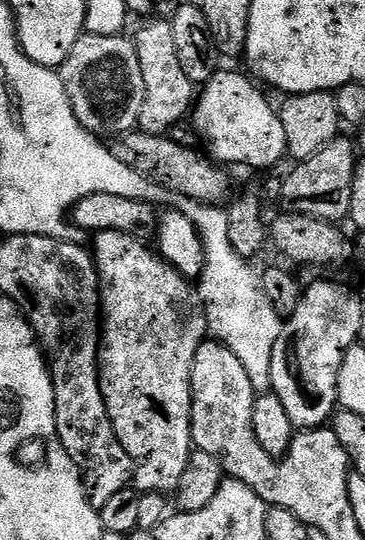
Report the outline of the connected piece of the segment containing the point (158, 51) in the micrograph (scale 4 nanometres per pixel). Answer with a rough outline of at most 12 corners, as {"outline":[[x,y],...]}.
{"outline":[[172,20],[147,22],[133,46],[143,71],[140,132],[168,134],[190,116],[194,83]]}

